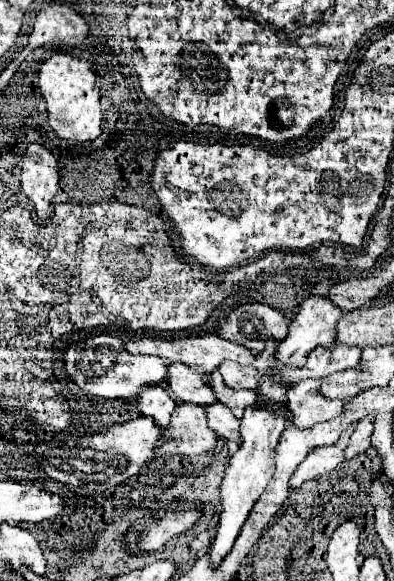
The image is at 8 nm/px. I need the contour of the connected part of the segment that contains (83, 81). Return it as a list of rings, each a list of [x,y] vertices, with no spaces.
[[[52,54],[38,72],[38,90],[46,102],[48,124],[58,138],[84,144],[100,136],[100,92],[96,86],[96,76],[92,72],[92,64],[88,60],[74,58],[70,54]]]

